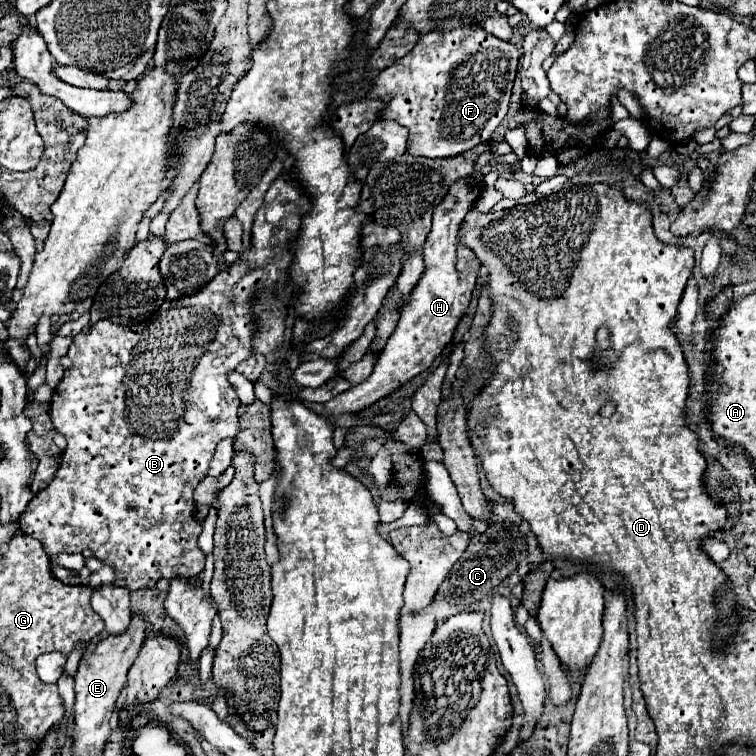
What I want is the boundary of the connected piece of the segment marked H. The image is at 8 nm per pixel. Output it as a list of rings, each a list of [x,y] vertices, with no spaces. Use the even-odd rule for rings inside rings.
[[[464,178],[464,180],[458,180],[456,184],[452,184],[446,198],[440,202],[440,206],[436,206],[436,212],[432,216],[432,230],[424,242],[426,268],[400,312],[396,332],[392,332],[392,336],[388,338],[388,344],[380,352],[374,372],[362,384],[350,388],[348,392],[342,392],[340,396],[334,396],[330,402],[324,404],[324,408],[330,416],[356,414],[356,412],[372,406],[380,398],[386,398],[396,388],[406,384],[410,378],[424,372],[434,362],[434,358],[444,350],[444,346],[452,340],[452,334],[470,304],[472,290],[474,290],[478,270],[480,270],[480,260],[466,246],[461,245],[458,238],[458,228],[460,228],[470,206],[475,204],[478,194],[480,194],[480,186],[476,186],[476,184],[472,186]],[[464,272],[468,276],[476,274],[474,280],[470,282],[470,278],[466,278]]]

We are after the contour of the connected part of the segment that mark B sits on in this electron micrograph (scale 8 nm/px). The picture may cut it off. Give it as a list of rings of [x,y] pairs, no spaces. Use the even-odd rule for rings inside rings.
[[[282,172],[280,180],[274,180],[270,190],[264,196],[264,206],[258,210],[256,218],[254,218],[254,228],[252,228],[252,244],[248,250],[240,252],[238,260],[218,272],[210,284],[206,284],[198,294],[182,298],[182,300],[174,300],[174,302],[164,302],[160,306],[160,310],[156,312],[156,316],[144,324],[138,326],[118,326],[112,324],[110,320],[98,320],[96,324],[90,326],[90,330],[84,334],[76,334],[72,338],[72,344],[68,348],[68,358],[72,360],[72,366],[64,370],[64,378],[60,380],[60,384],[54,388],[54,396],[50,402],[50,418],[52,424],[56,428],[56,432],[60,432],[68,446],[62,452],[62,460],[60,460],[60,468],[54,476],[54,480],[46,486],[46,490],[40,490],[30,504],[26,506],[24,514],[20,516],[20,530],[36,540],[42,542],[44,550],[50,556],[56,556],[60,552],[82,552],[86,548],[90,548],[94,552],[96,558],[100,558],[104,564],[110,564],[116,570],[116,586],[126,586],[128,590],[140,590],[140,588],[152,588],[160,578],[188,578],[188,576],[198,576],[204,570],[204,554],[198,548],[196,540],[198,534],[202,532],[202,524],[194,518],[194,498],[192,492],[196,488],[196,484],[206,476],[208,472],[208,462],[216,450],[216,444],[224,438],[234,440],[238,434],[238,406],[240,400],[236,396],[236,392],[232,390],[232,386],[228,384],[228,372],[232,372],[242,360],[246,360],[252,352],[254,352],[254,340],[258,336],[258,322],[256,322],[256,314],[254,314],[254,306],[256,306],[256,296],[260,292],[266,290],[274,290],[274,292],[284,292],[288,286],[288,272],[292,266],[292,252],[290,252],[290,244],[296,240],[296,234],[300,232],[300,222],[302,216],[308,212],[304,198],[308,200],[308,196],[302,194],[302,184],[294,178],[294,174],[290,172]],[[278,202],[286,208],[284,216],[278,222],[268,222],[266,220],[266,206]]]

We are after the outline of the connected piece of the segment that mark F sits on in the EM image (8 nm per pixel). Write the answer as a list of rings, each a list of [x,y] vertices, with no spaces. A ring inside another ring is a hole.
[[[460,26],[452,32],[430,32],[418,40],[418,44],[396,64],[382,70],[366,98],[386,100],[388,104],[380,110],[378,120],[394,120],[410,130],[408,154],[424,158],[450,158],[468,152],[480,142],[488,142],[504,120],[508,110],[508,100],[512,94],[512,82],[518,68],[518,48],[512,42],[498,40],[482,30],[482,26]]]

